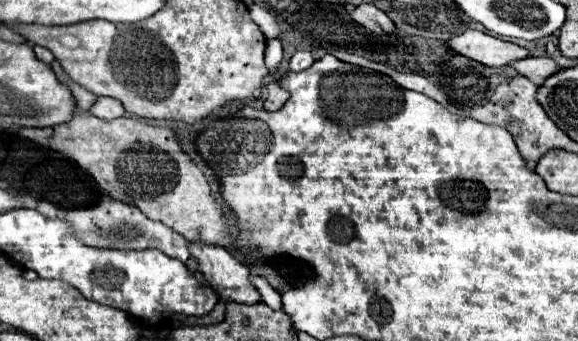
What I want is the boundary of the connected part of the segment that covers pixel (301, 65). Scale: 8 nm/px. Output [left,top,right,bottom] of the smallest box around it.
[289,52,315,70]

